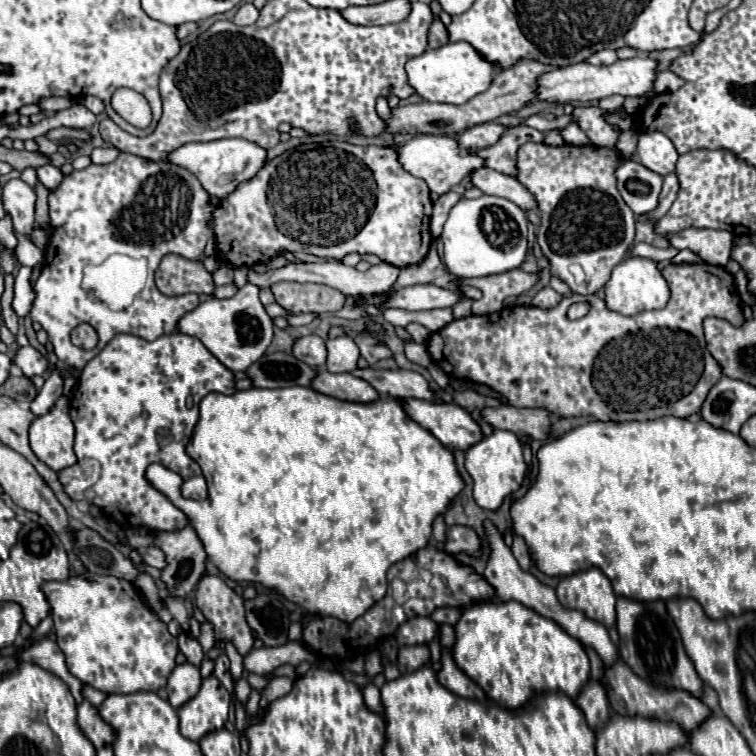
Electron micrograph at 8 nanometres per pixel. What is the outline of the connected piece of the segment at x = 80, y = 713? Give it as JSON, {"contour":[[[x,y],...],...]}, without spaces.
{"contour":[[[83,700],[83,702],[79,704],[79,708],[77,708],[77,724],[79,724],[81,732],[91,740],[91,744],[93,744],[95,748],[101,748],[101,746],[105,746],[105,744],[113,744],[115,738],[117,738],[113,726],[109,726],[109,724],[101,718],[97,706],[93,706],[93,704],[87,702],[87,700]]]}

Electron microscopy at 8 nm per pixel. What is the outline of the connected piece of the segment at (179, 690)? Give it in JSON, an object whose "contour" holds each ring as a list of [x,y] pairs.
{"contour":[[[189,662],[177,666],[167,680],[169,704],[173,708],[181,708],[185,702],[189,702],[199,692],[199,686],[201,686],[199,666],[193,666]]]}

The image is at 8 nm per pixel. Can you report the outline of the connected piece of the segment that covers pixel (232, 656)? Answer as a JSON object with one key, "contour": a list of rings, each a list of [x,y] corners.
{"contour":[[[231,642],[225,644],[225,652],[227,652],[229,660],[231,660],[231,668],[229,668],[231,670],[231,678],[233,678],[233,682],[237,682],[241,678],[241,674],[243,674],[243,656],[237,652]]]}

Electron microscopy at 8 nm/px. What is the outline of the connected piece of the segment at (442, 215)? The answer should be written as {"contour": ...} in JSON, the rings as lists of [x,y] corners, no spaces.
{"contour":[[[447,192],[443,194],[435,204],[433,204],[433,216],[431,216],[431,236],[437,240],[441,236],[441,228],[447,220],[447,212],[453,204],[457,204],[463,196],[457,192]]]}

